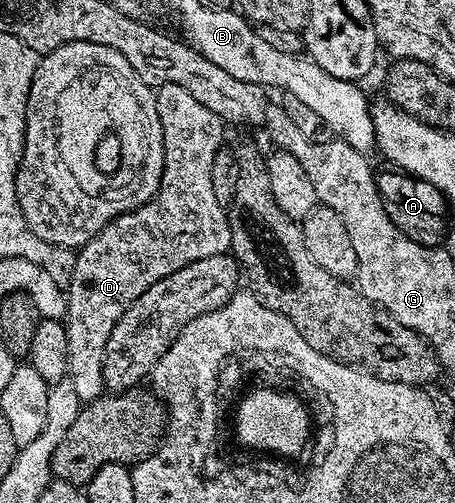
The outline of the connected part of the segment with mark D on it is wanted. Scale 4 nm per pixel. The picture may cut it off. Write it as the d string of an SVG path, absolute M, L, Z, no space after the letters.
M164 84L155 89L158 122L162 122L162 142L164 143L164 169L158 190L141 208L134 212L124 212L109 220L107 226L90 242L76 252L76 261L72 277L66 285L68 298L68 373L74 382L74 390L81 402L97 400L105 391L102 378L102 362L106 342L110 338L110 330L126 314L126 310L154 282L166 278L166 274L174 274L174 270L182 270L190 262L198 262L198 258L210 258L214 254L228 252L232 246L232 235L228 225L230 216L225 205L218 202L214 194L214 158L225 143L225 121L218 114L206 110L190 90L182 90L182 86Z

